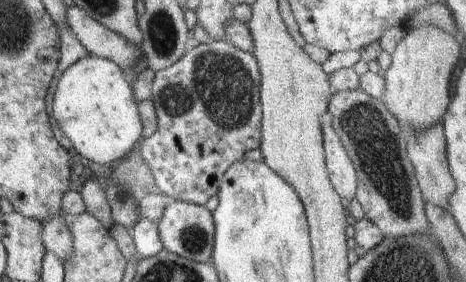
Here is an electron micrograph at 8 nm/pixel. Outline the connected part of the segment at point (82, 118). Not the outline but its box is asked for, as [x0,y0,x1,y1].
[53,54,143,164]

